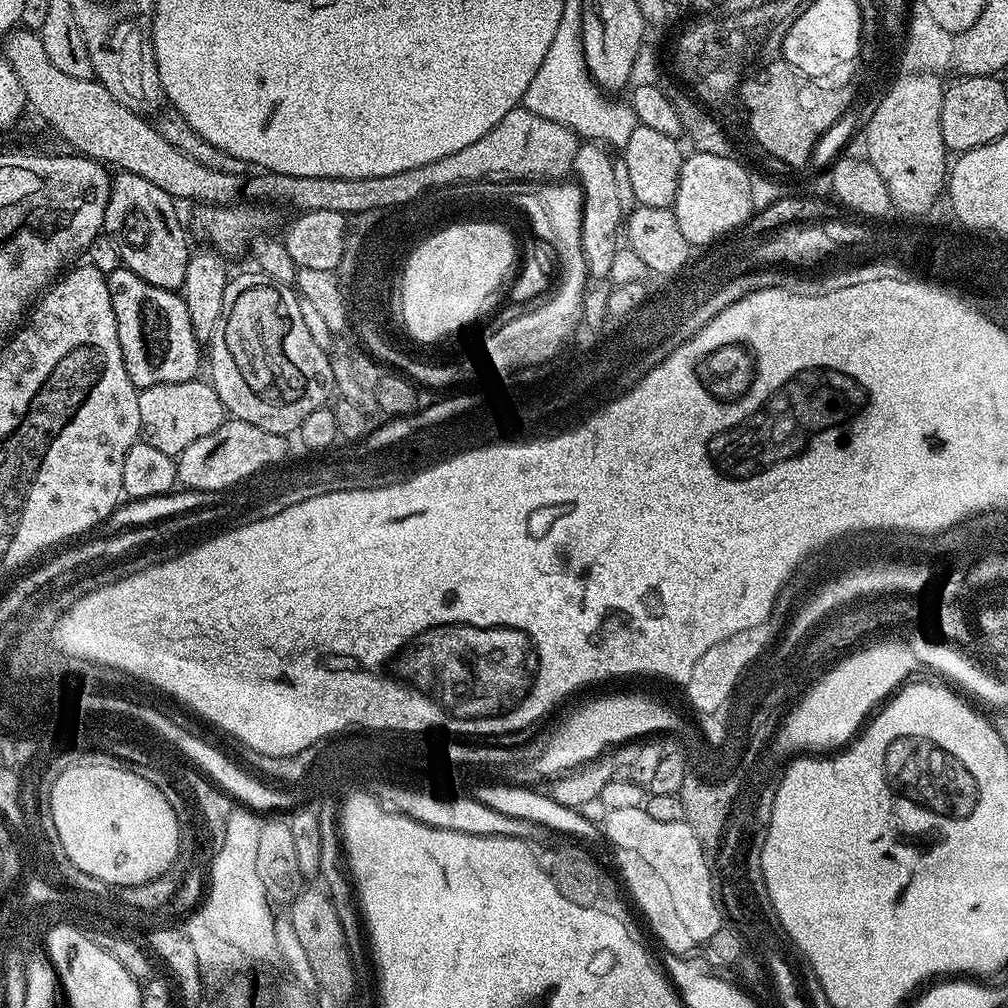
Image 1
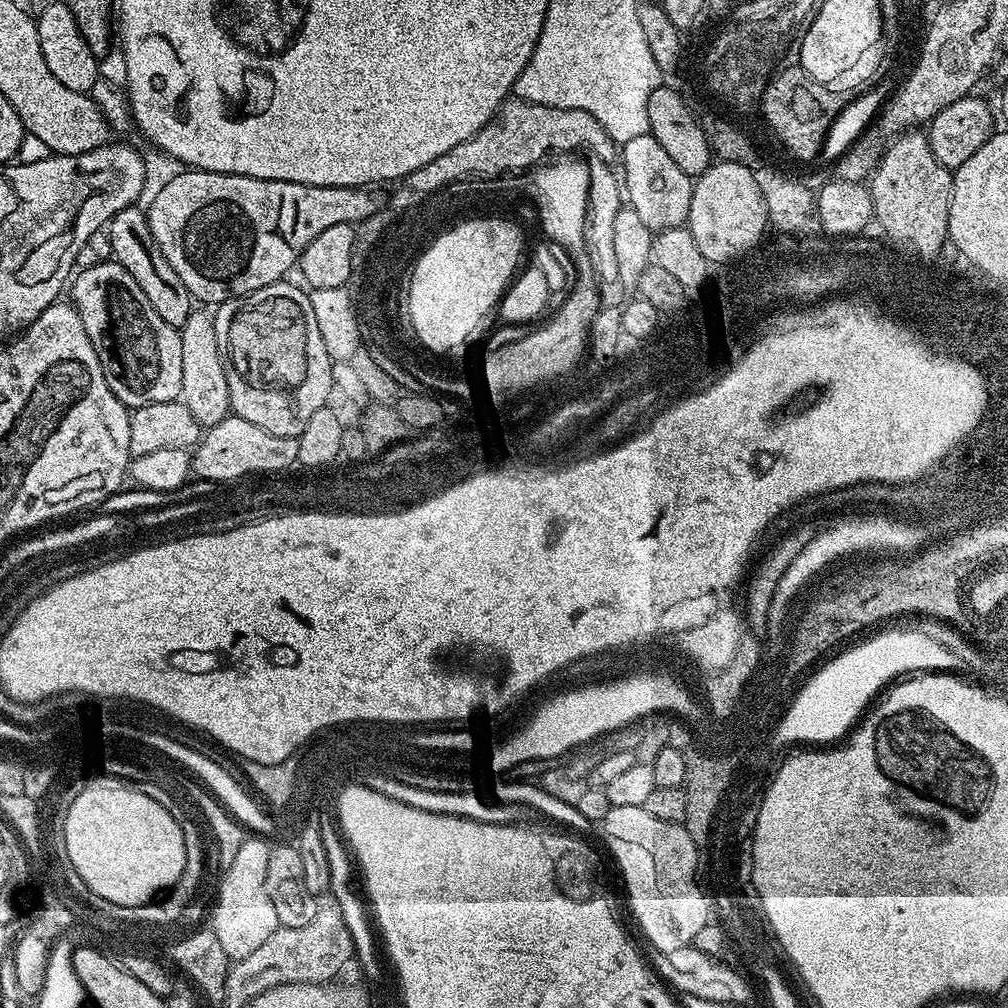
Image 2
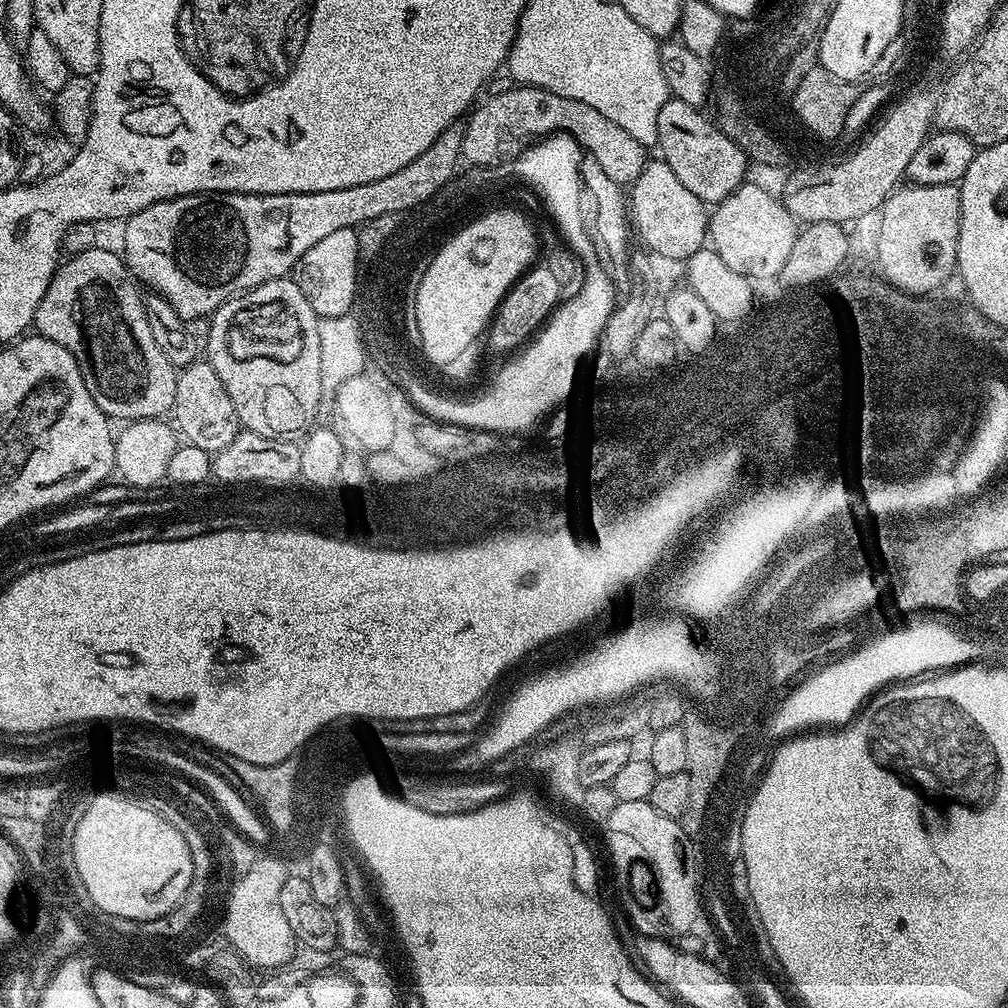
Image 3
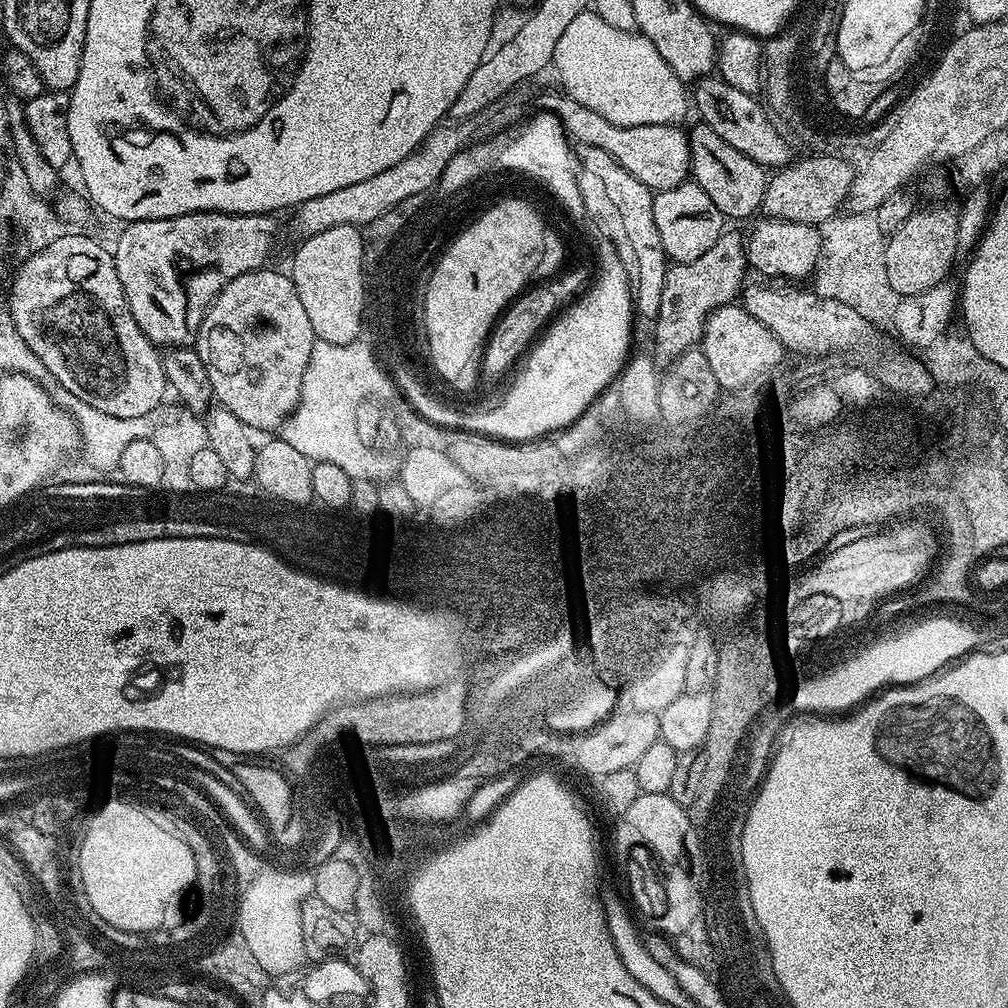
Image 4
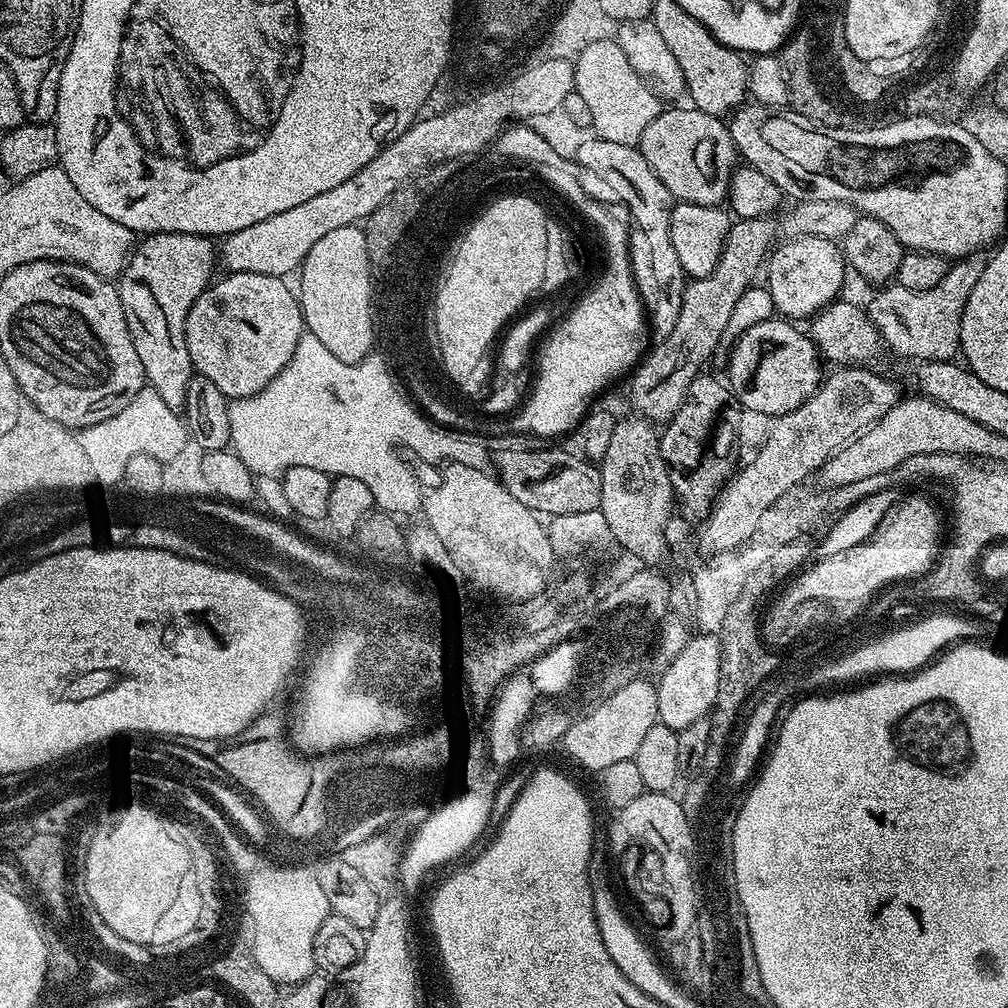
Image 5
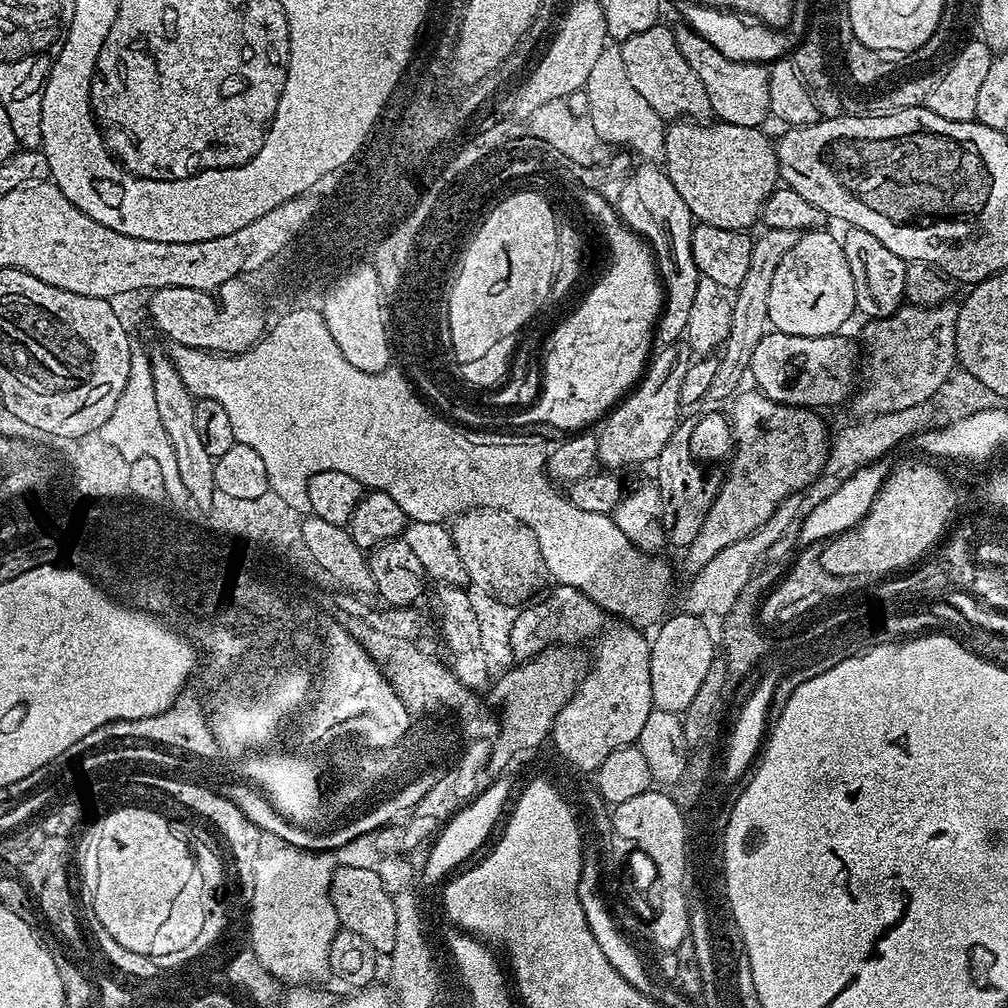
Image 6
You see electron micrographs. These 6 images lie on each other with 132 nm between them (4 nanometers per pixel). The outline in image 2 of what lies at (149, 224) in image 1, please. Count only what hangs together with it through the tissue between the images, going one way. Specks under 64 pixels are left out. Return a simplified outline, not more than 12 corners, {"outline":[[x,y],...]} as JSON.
{"outline":[[145,209],[109,220],[112,256],[162,318],[194,311],[182,278],[150,234]]}

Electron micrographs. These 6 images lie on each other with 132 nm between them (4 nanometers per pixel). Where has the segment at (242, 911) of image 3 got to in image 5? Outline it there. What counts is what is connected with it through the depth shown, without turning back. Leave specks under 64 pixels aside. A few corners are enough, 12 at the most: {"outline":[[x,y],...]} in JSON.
{"outline":[[307,867],[253,881],[254,955],[277,986],[317,971],[330,915]]}

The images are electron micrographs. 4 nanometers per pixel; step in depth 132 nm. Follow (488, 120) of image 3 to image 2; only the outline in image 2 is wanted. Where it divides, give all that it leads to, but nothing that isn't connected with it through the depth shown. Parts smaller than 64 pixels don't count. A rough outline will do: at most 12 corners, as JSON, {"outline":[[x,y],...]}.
{"outline":[[509,98],[478,134],[414,170],[431,194],[491,181],[551,152],[609,162],[617,143],[586,110]]}

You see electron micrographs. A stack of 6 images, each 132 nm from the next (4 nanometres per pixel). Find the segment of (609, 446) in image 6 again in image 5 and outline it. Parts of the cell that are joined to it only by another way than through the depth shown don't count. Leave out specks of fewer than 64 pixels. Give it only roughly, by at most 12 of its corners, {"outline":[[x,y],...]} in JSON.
{"outline":[[737,219],[718,266],[685,287],[674,330],[631,373],[632,404],[667,422],[721,347],[778,236]]}

